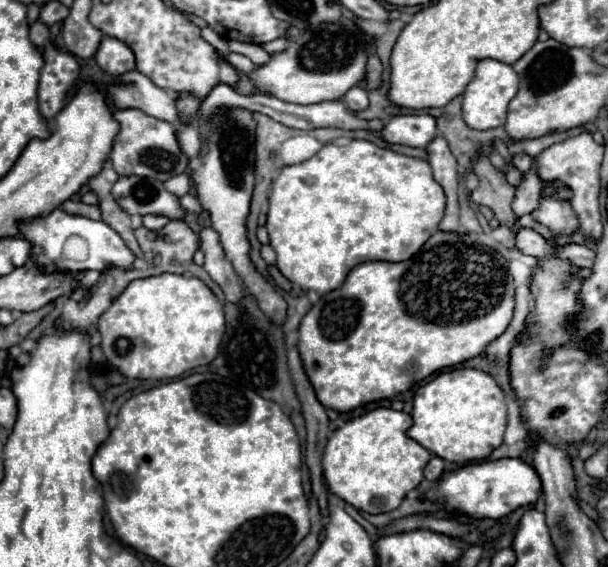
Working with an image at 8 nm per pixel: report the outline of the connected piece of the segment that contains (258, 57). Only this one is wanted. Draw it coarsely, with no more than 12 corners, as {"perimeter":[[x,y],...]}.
{"perimeter":[[232,40],[230,50],[248,56],[256,66],[270,54],[258,44]]}

